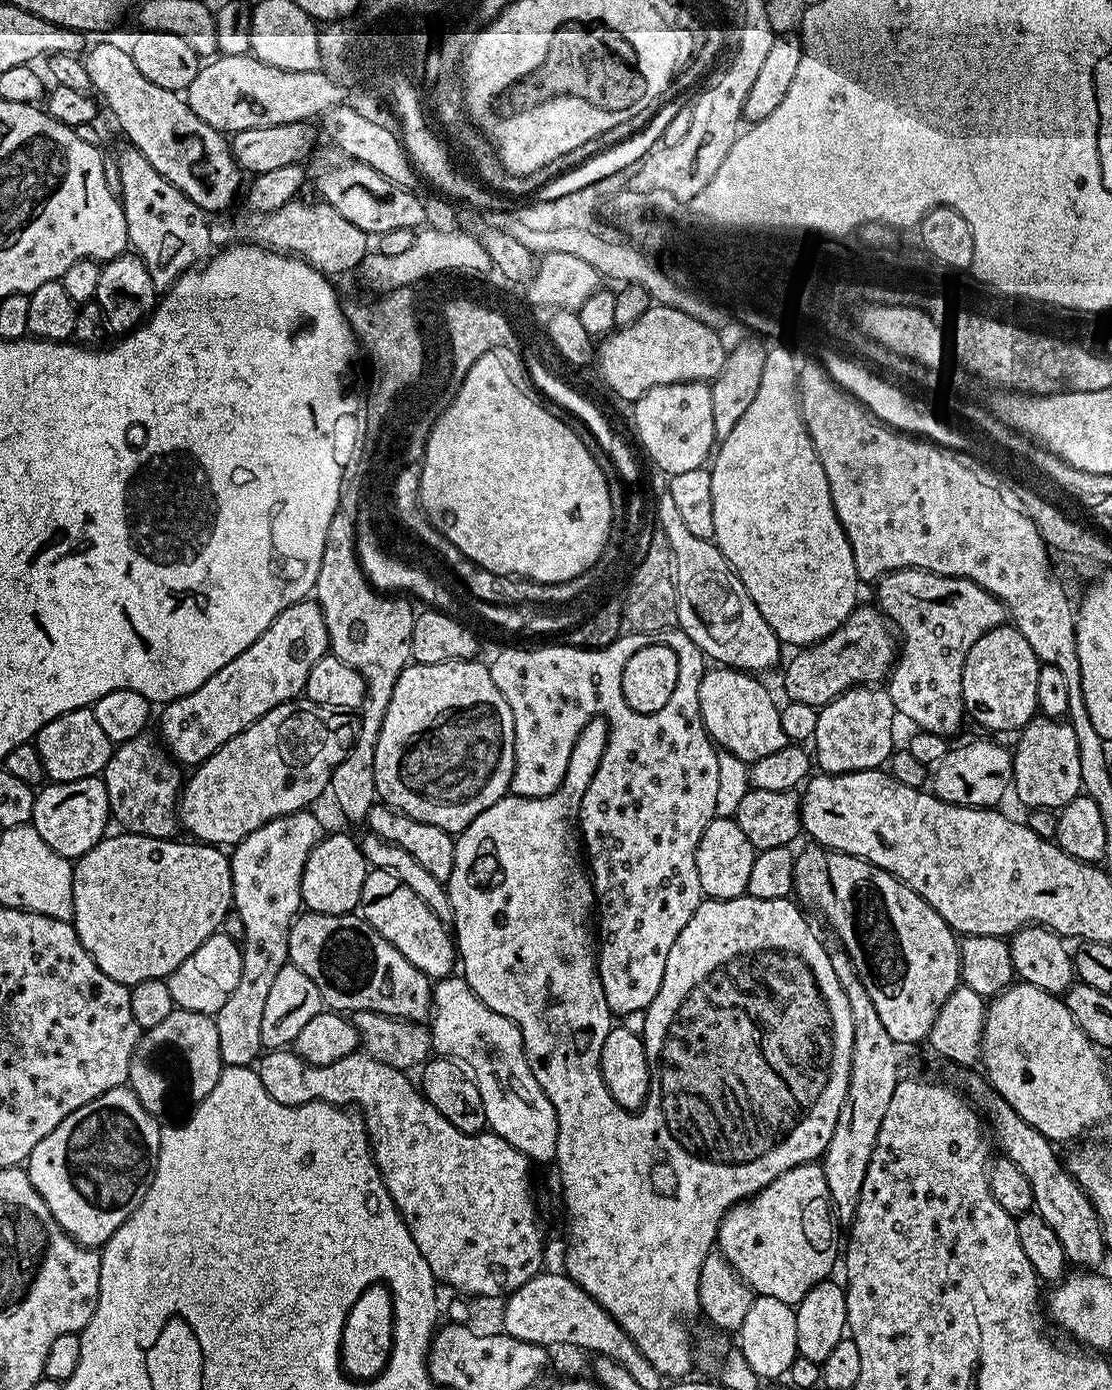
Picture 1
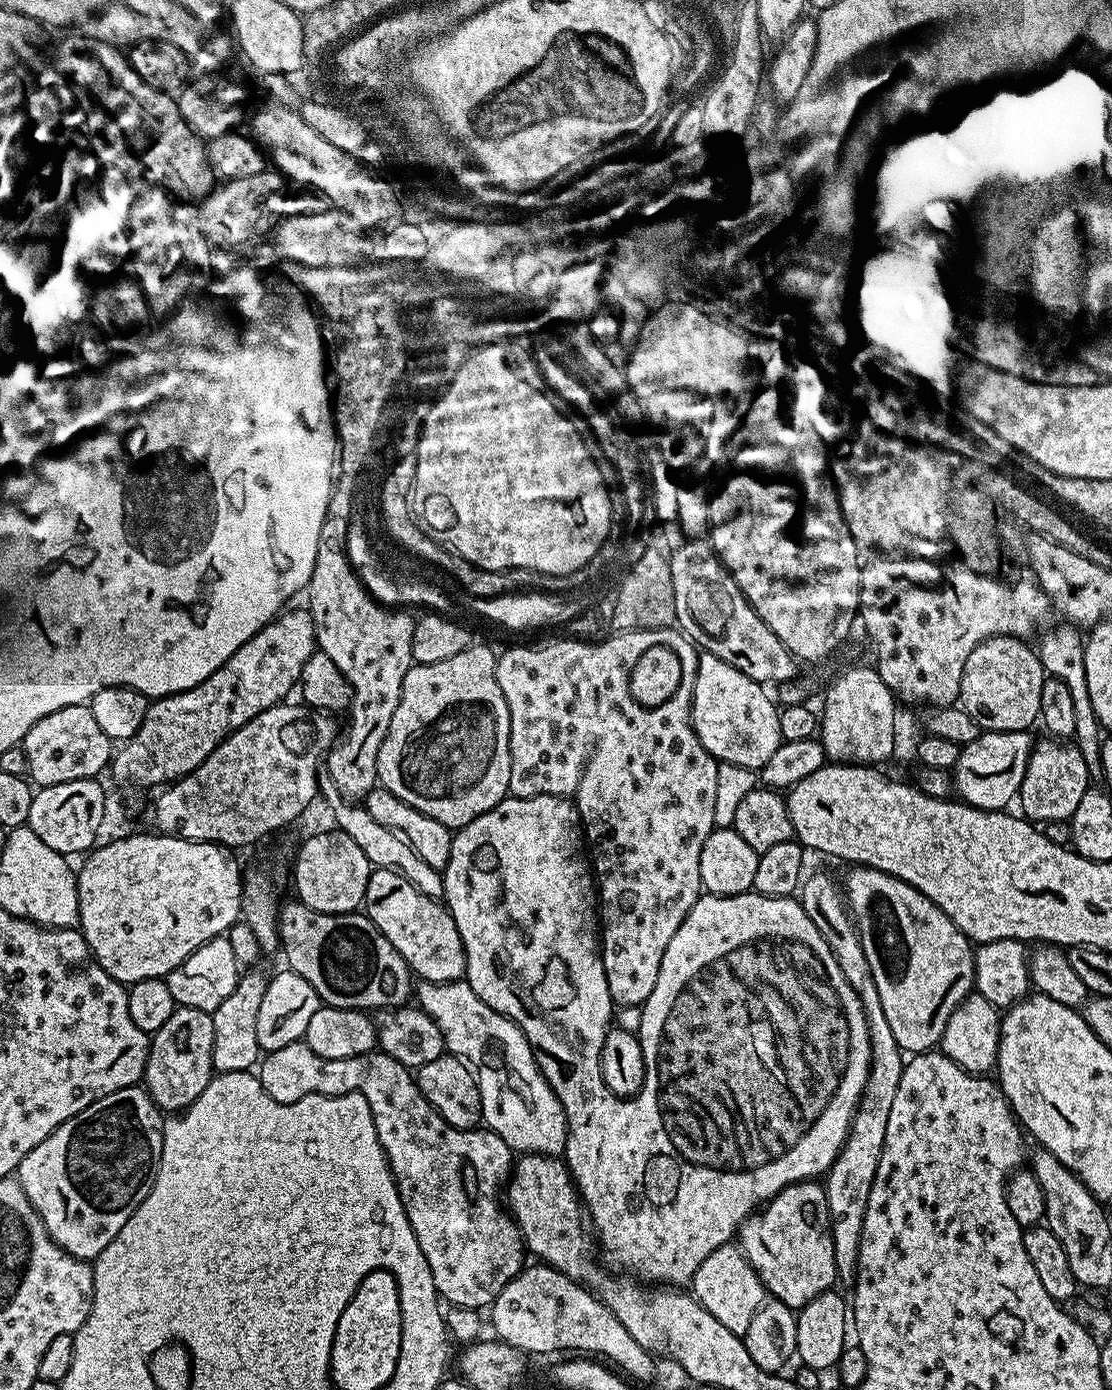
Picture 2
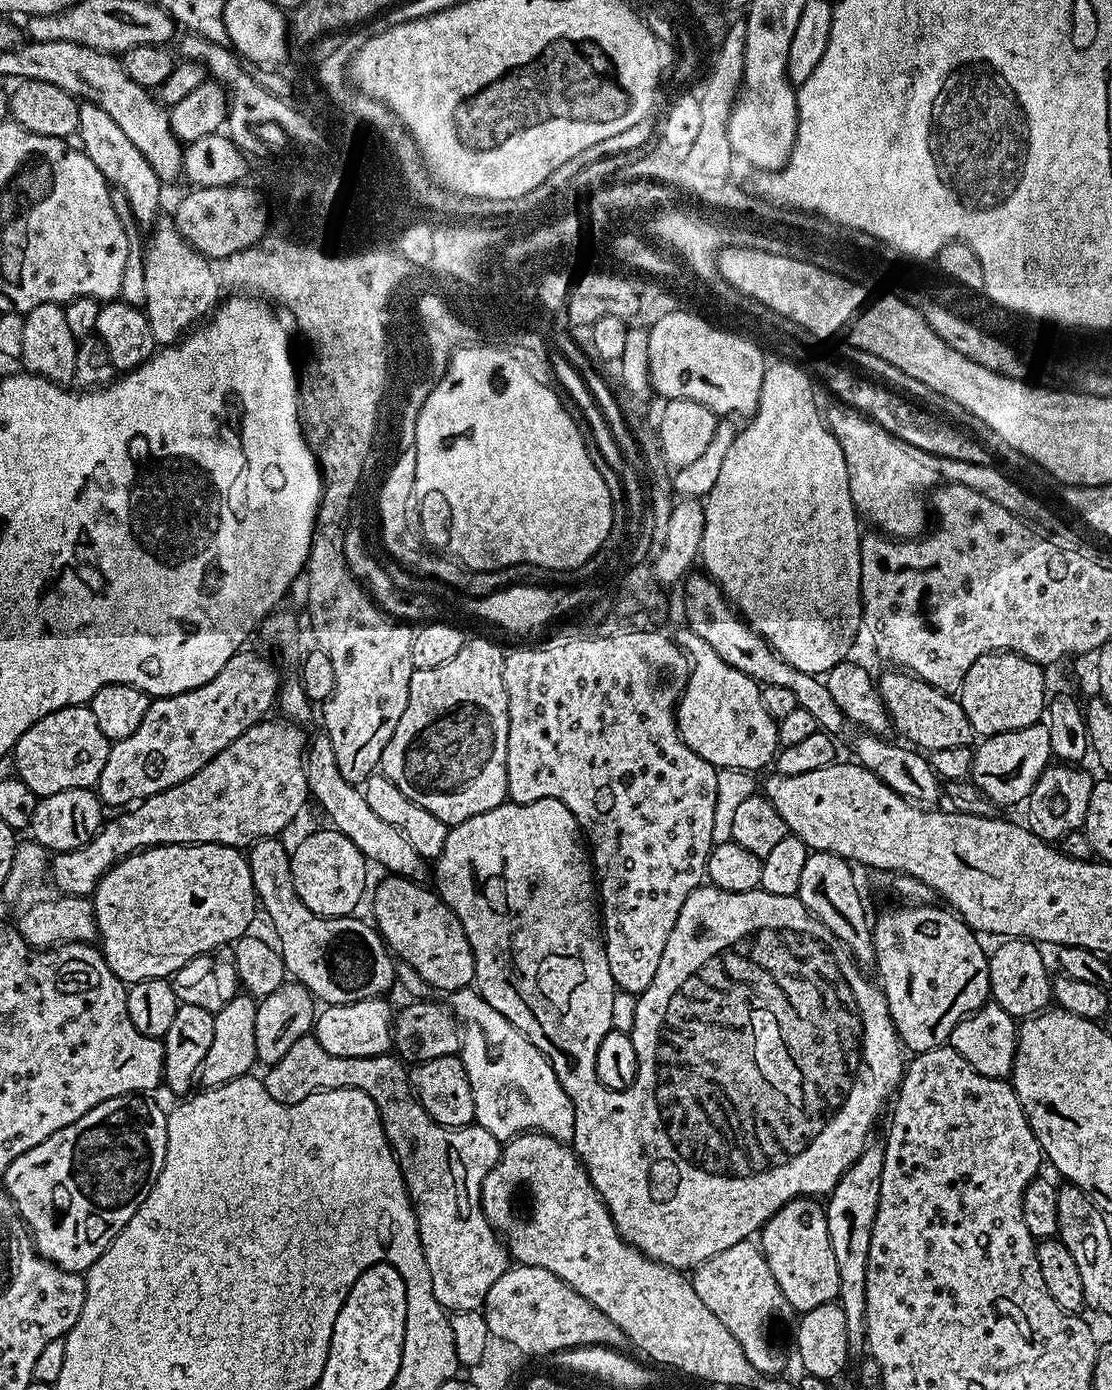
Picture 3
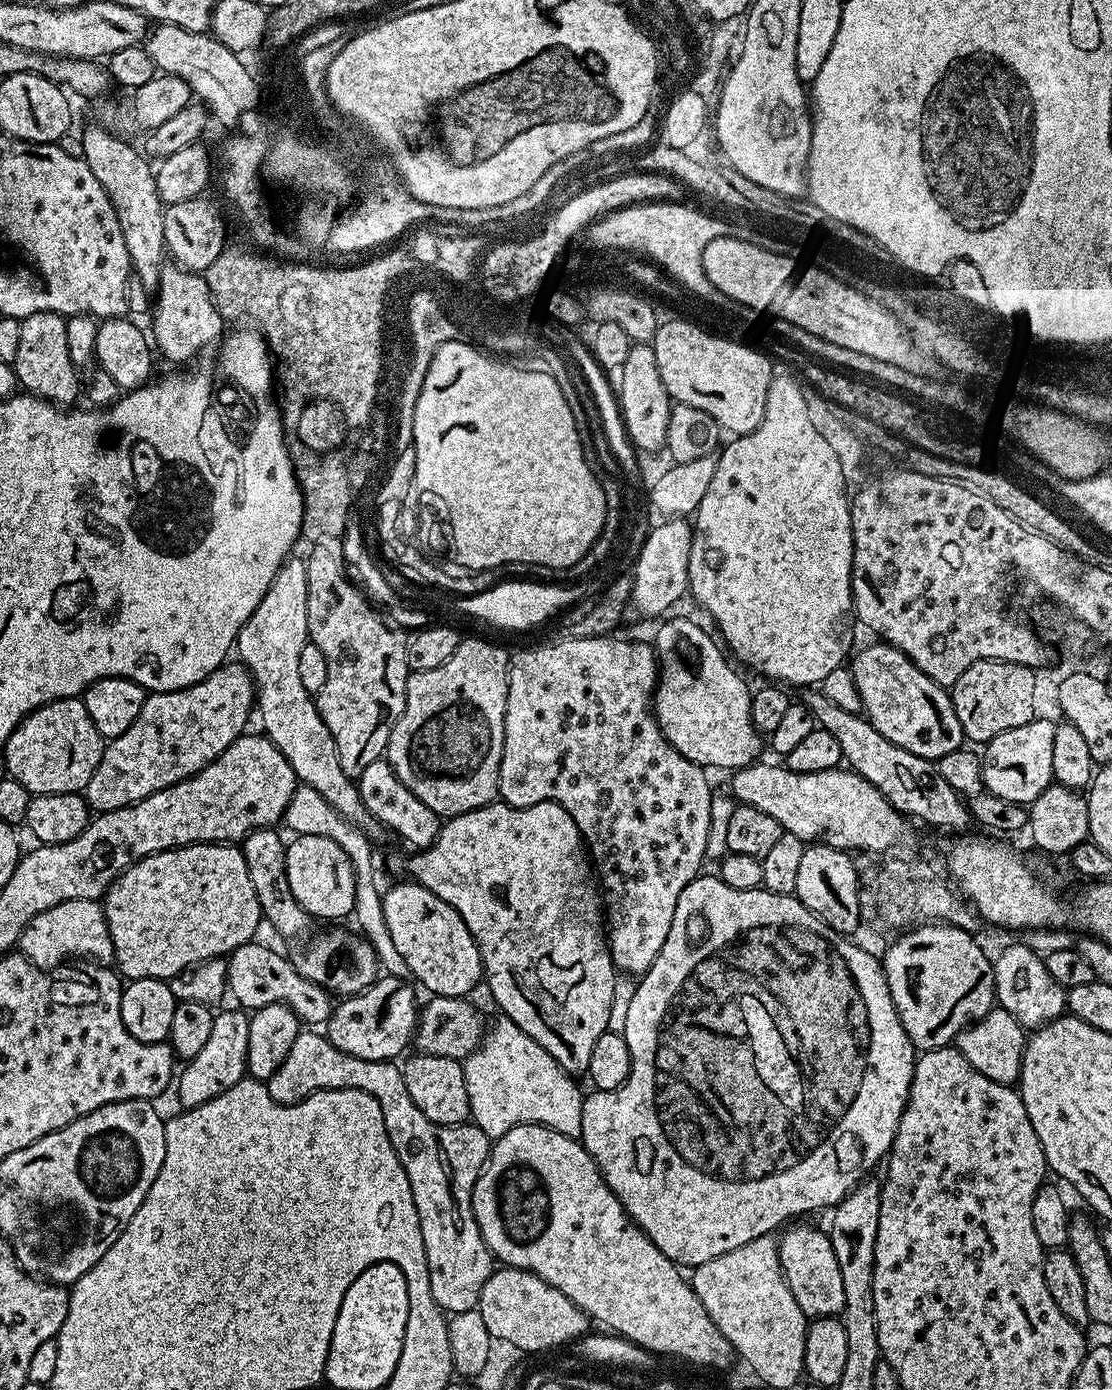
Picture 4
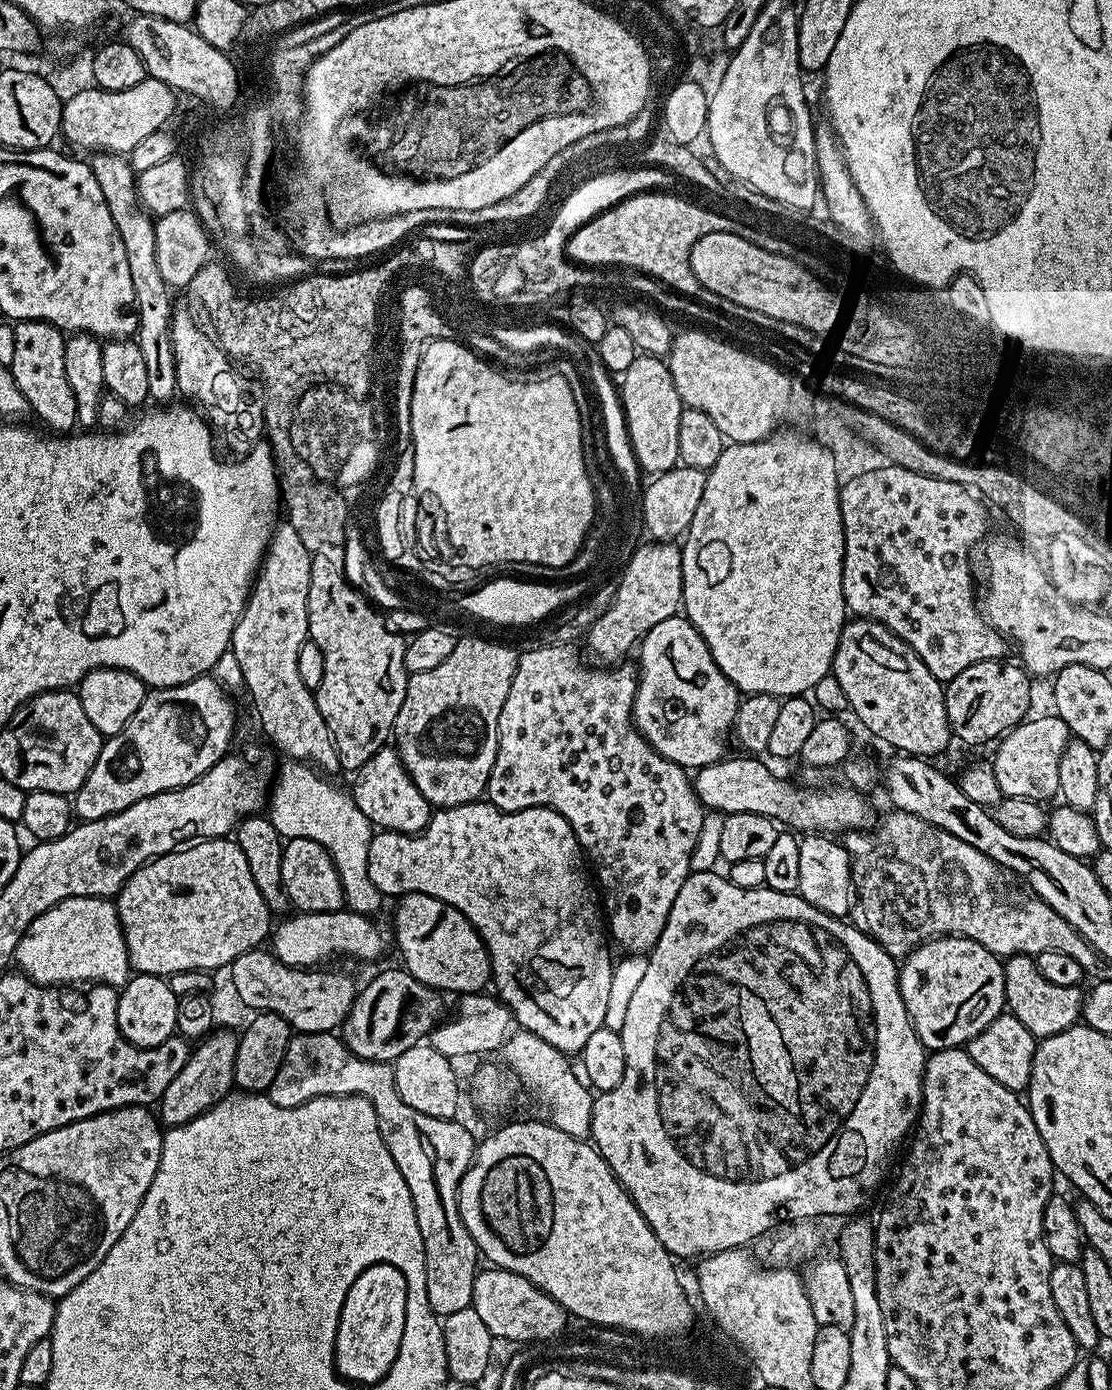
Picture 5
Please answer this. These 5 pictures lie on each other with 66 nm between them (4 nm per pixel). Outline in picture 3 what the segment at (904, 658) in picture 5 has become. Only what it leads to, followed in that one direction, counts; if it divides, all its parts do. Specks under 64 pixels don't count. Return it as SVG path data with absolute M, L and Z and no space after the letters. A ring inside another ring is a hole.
M907 670L888 671L892 672L878 676L880 701L888 711L891 727L897 728L909 740L904 739L909 745L930 754L934 750L966 748L973 743L972 727L955 695L930 686Z

